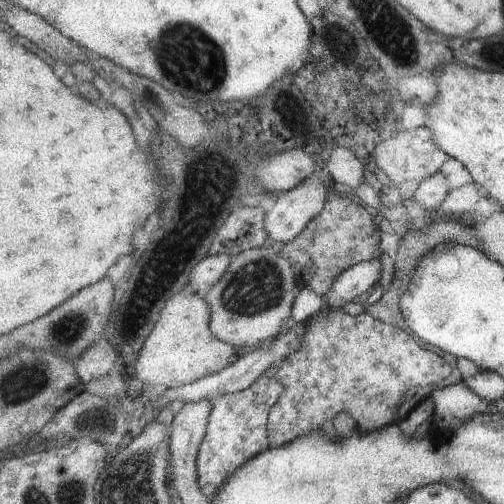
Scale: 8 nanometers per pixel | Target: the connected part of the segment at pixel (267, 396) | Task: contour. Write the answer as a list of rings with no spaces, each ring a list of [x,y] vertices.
[[[271,372],[261,376],[247,390],[218,396],[212,401],[206,439],[201,444],[197,457],[199,484],[202,485],[208,499],[215,496],[215,492],[223,487],[237,468],[253,456],[269,450],[271,441],[268,423],[271,410],[286,395],[286,390],[287,388]]]

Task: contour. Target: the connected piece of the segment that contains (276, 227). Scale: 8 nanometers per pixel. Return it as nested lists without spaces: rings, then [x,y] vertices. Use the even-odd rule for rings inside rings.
[[[316,176],[289,192],[279,193],[267,213],[267,232],[275,242],[295,240],[325,208],[322,188],[329,182]]]

